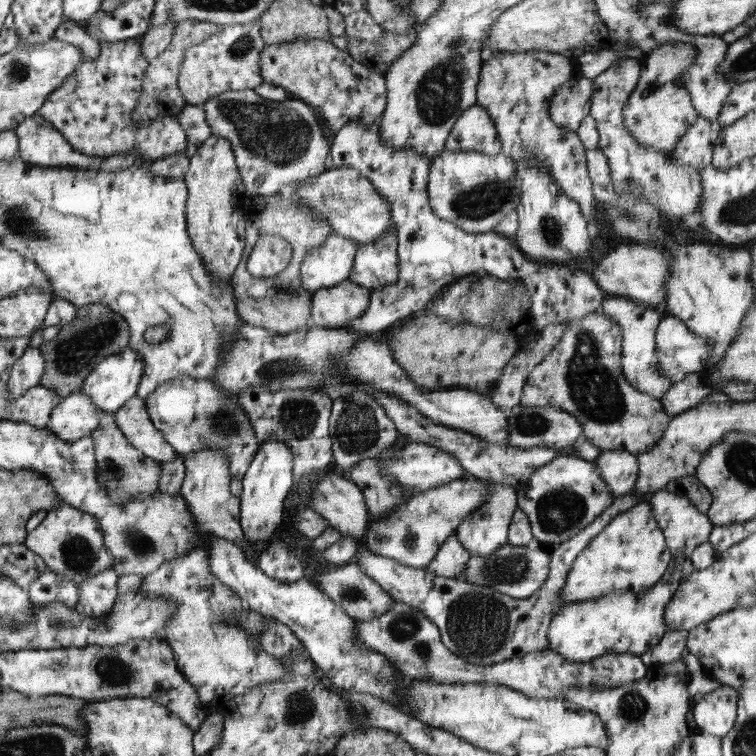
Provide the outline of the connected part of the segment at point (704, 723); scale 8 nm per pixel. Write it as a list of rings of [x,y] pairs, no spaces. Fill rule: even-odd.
[[[728,685],[704,694],[692,712],[699,731],[720,738],[731,732],[737,719],[738,697],[737,689]]]

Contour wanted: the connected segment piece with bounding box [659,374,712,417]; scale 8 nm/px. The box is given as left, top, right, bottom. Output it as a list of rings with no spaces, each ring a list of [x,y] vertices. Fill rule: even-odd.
[[[698,374],[688,375],[674,383],[659,401],[670,417],[673,417],[700,404],[710,392],[712,388],[705,384]]]

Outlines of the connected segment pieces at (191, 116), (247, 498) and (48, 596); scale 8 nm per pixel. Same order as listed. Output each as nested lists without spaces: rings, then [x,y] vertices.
[[[184,105],[178,111],[178,120],[183,125],[184,132],[188,136],[188,146],[186,146],[185,155],[190,158],[198,150],[198,146],[212,136],[212,129],[210,123],[206,121],[206,113],[202,107],[194,105]]]
[[[270,436],[262,442],[262,446],[259,446],[259,452],[247,468],[247,474],[242,479],[242,507],[239,516],[248,542],[270,542],[274,534],[280,530],[278,526],[282,526],[282,510],[292,488],[292,453],[284,442],[280,442],[276,436]]]
[[[46,570],[34,583],[26,588],[28,597],[34,605],[42,607],[60,602],[72,609],[80,608],[78,604],[78,588],[72,580],[64,579],[60,573]]]

